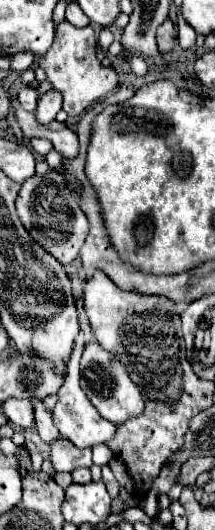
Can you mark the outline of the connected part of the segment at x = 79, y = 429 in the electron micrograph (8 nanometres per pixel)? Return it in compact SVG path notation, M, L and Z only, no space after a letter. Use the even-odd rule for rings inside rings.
M78 355L70 357L66 381L64 381L64 385L58 391L56 407L50 413L52 413L52 421L58 427L58 431L62 433L62 437L72 441L76 447L100 445L100 443L108 441L110 437L114 437L114 433L116 433L116 425L112 425L110 421L100 417L100 413L94 409L94 405L88 401L88 397L84 395L84 391L78 385Z

